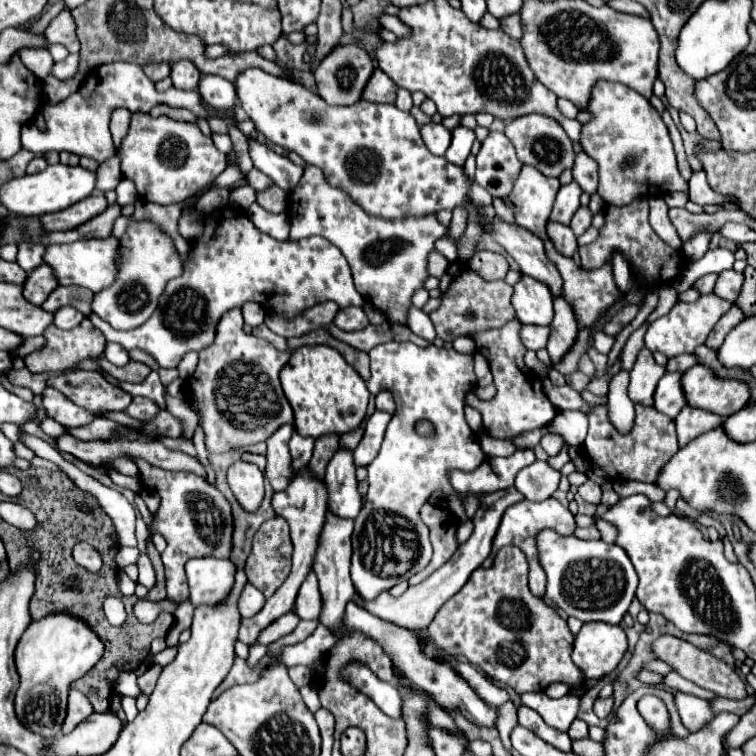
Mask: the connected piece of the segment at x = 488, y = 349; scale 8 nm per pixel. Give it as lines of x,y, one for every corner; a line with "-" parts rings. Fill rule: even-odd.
513,319
499,329
481,331
479,335
469,335
475,341
477,351
489,363
493,383
497,387
497,395
489,401
481,401
473,392
469,392
465,403
481,413
483,426
489,431
487,433
497,439
513,439
519,433
533,431
537,427
545,427
553,421
553,417
557,413
555,405
543,395
541,379
533,371
523,368
527,349
523,347
523,343
519,339
519,327
521,327
521,323
517,319

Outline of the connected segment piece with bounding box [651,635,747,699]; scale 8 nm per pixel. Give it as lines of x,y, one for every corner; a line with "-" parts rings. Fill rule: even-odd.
673,635
657,637
651,643
651,651
655,653
655,659
667,663
683,679
689,679
691,683
695,683
695,685
699,685
699,687
703,687
707,691
713,691
715,695
721,695
721,697
727,697
727,699
743,699
743,697
747,697
745,683
739,679
735,669
729,663
725,663
723,659
713,657
709,651
701,651
695,645
691,645
691,643
683,641
683,639
677,639

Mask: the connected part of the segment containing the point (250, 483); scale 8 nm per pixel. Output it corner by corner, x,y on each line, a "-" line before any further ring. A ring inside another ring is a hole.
237,461
227,473
229,487
245,511
257,511
263,501
263,471
257,465

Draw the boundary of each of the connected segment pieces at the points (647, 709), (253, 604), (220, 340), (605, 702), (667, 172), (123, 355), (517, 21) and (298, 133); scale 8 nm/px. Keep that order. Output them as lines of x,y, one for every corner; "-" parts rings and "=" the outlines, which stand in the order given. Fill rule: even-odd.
645,695
639,701
639,713
645,717
645,721
659,733
665,733
669,729
669,713
667,707
663,705
663,701
659,697
653,695
=
251,583
245,585
243,593
241,593
241,599
239,599
239,611
243,617
253,617
257,615
265,605
265,597
261,591
257,591
=
231,309
219,319
215,341
199,353
195,373
185,381
199,411
205,447
211,453
265,441
281,425
293,423
293,409
279,383
279,371
287,365
289,357
289,351
277,351
269,341
247,335
243,331
241,309
-
227,389
229,401
219,393
=
605,697
605,699
597,699
595,701
595,713
597,713
597,717
601,717
601,719
605,719
605,717
609,717
611,715
611,709
613,709
613,697
=
599,81
595,83
595,91
591,91
587,111
593,117
581,125
583,131
579,143
583,151
599,165
597,193
605,205
627,205
639,195
659,197
669,191
683,191
689,195
687,181
677,171
669,131
661,115
643,95
621,83
=
106,344
103,355
107,357
107,361
115,363
117,367
123,367
123,365
127,365
130,361
128,352
119,344
=
511,15
511,17
507,17
507,19
501,19
501,29
509,35
509,37
513,37
513,39
521,39
521,35
523,35
523,31
521,31
521,17
519,15
=
255,67
239,73
235,91
257,131
287,151
295,151
309,165
321,167
327,181
347,191
369,215
401,219
457,205
475,209
467,197
469,181
463,175
463,167
431,155
423,145
413,115
395,105
377,105
361,99
349,107
329,107
303,85

